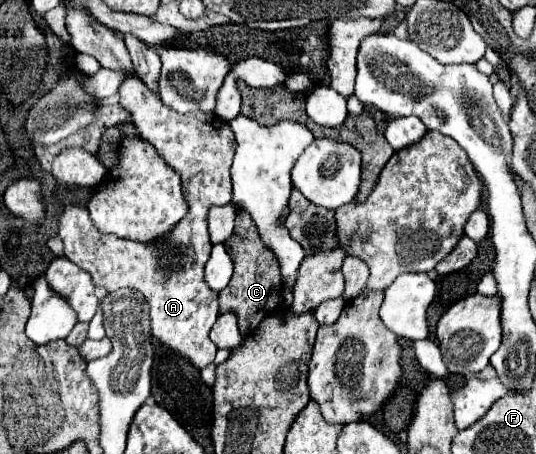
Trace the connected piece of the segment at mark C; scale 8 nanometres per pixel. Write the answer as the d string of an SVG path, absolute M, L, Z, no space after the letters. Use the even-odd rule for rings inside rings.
M237 212L235 230L225 242L225 248L233 260L235 272L229 284L219 292L219 314L233 312L239 320L241 334L249 336L257 330L261 320L267 314L271 314L281 302L283 284L279 278L279 264L275 262L275 256L271 254L271 250L267 250L263 242L259 242L259 234L255 234L255 224L243 212Z

